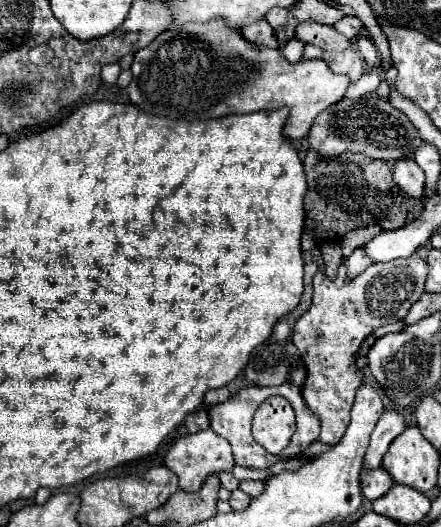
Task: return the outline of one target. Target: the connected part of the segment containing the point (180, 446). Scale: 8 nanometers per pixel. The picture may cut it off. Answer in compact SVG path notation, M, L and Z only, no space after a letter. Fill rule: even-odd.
M210 428L196 432L196 434L188 434L182 436L178 442L174 442L174 446L168 450L164 464L176 472L178 480L180 480L180 488L186 492L198 492L200 486L204 484L206 476L210 474L218 474L224 470L232 470L234 468L234 456L232 456L232 448L228 446L228 440L220 438L218 434L214 434Z

